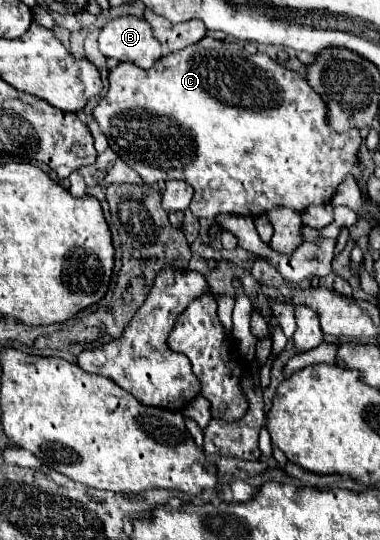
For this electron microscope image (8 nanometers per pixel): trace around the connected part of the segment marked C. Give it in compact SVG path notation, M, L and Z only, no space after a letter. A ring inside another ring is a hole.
M204 37L200 43L194 43L182 51L164 55L162 59L158 59L154 63L152 69L140 69L132 63L118 63L114 69L110 69L108 75L108 91L106 97L94 107L92 117L98 123L100 131L110 139L110 149L116 151L120 155L120 159L132 167L146 185L154 185L160 181L170 181L170 179L182 179L188 185L194 187L194 215L198 219L214 219L218 213L232 213L232 215L264 215L274 207L288 207L292 211L304 211L310 205L326 205L330 203L336 187L342 183L342 179L352 173L354 177L362 175L362 169L358 165L358 147L362 143L360 131L358 129L350 129L348 133L334 133L328 125L326 125L326 107L324 101L314 95L314 91L310 91L308 83L304 77L300 77L298 73L284 69L282 65L278 65L276 61L272 61L268 55L264 53L256 53L250 55L246 53L246 49L236 43L236 41L218 41L212 37Z

